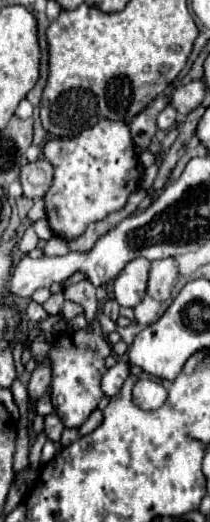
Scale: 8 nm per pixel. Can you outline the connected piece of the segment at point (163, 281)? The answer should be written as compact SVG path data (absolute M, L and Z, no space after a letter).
M175 258L153 260L151 262L151 270L149 270L147 294L153 296L159 302L167 300L169 294L171 294L175 278L177 278L177 260Z

